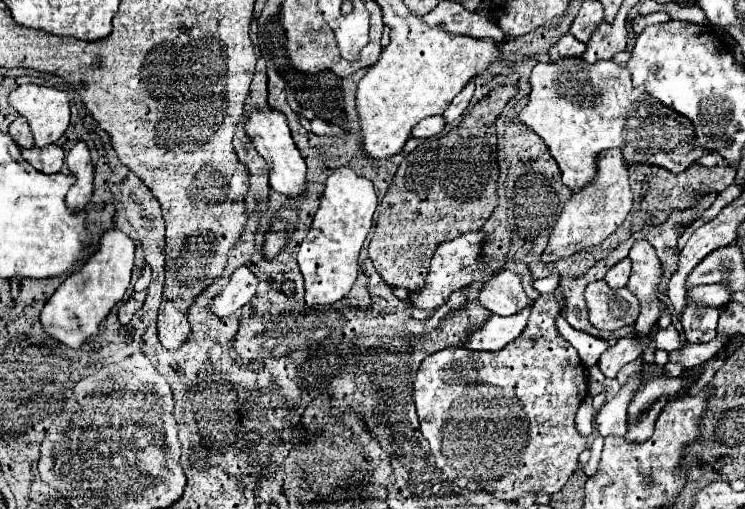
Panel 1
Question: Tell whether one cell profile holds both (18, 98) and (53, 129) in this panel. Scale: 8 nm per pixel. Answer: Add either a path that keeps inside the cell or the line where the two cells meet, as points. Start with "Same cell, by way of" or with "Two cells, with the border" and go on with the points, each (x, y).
Same cell, by way of (43, 109)

